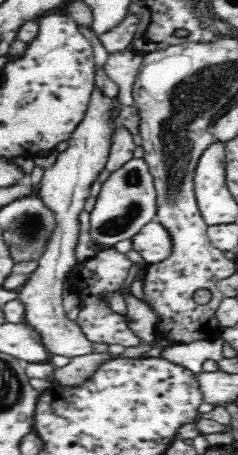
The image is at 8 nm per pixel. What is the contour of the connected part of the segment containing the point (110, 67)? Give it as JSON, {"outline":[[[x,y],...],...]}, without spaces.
{"outline":[[[126,49],[121,53],[107,56],[103,70],[119,86],[116,96],[123,107],[132,106],[134,98],[132,94],[134,80],[142,66],[142,55]]]}

